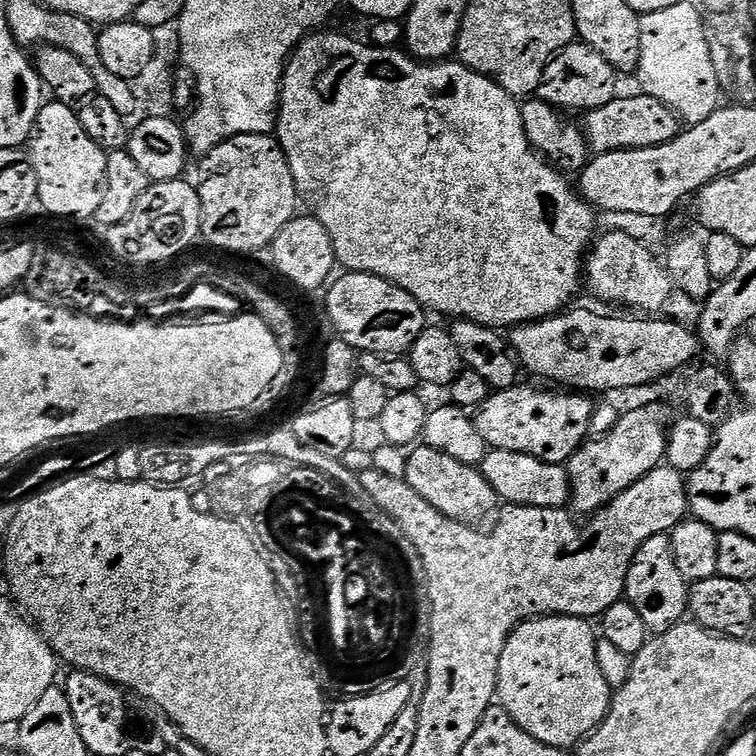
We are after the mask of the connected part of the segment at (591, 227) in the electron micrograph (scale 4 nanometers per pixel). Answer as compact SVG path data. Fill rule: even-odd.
M316 30L304 37L299 44L296 45L295 52L288 57L287 64L284 65L284 79L280 81L280 107L276 118L276 126L274 135L280 141L282 150L288 159L290 170L294 174L294 182L296 190L301 201L304 200L309 204L311 215L322 222L322 226L326 226L326 234L330 234L330 242L334 246L334 254L341 269L349 272L369 272L378 278L386 278L391 284L396 284L402 290L406 290L420 304L423 304L425 309L436 312L441 312L449 318L461 318L463 320L472 320L475 323L485 324L497 330L510 330L517 325L528 324L532 321L544 319L544 317L555 316L557 312L565 307L564 304L579 288L582 288L582 273L586 268L586 253L589 251L590 245L594 240L596 228L596 216L591 204L580 195L575 187L568 185L569 178L560 168L553 166L543 155L538 154L536 148L533 147L531 141L528 140L526 130L523 128L523 114L521 105L518 103L517 97L512 96L506 90L498 87L490 77L482 75L481 72L476 72L473 68L467 68L459 62L421 62L413 58L407 51L399 52L396 48L371 48L368 44L359 44L356 40L351 40L348 36L343 36L342 33L336 32L333 36L327 36L324 30Z

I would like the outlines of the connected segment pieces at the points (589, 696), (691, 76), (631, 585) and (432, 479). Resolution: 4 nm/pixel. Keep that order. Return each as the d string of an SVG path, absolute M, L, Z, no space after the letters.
M535 616L526 620L512 631L506 646L502 650L502 658L496 673L496 695L499 707L514 718L526 734L538 738L546 746L554 746L565 750L579 745L608 716L612 707L614 689L602 678L602 670L598 670L596 657L597 633L587 619L582 616Z
M678 2L664 10L641 15L640 67L634 73L635 79L640 79L639 91L643 95L658 98L670 106L688 126L706 122L706 118L722 104L722 89L710 62L710 48L706 42L708 32L700 17L701 9L697 8Z
M665 534L646 538L638 554L634 554L634 562L630 562L630 570L626 574L623 599L642 614L642 622L646 622L649 633L659 634L685 619L689 587L689 581L685 580L682 570L678 570L678 562L674 560L672 537Z
M427 446L413 447L407 453L407 458L408 465L404 479L415 492L426 498L426 502L430 502L430 506L434 506L434 510L455 520L480 522L476 520L482 519L492 507L493 509L497 507L496 491L490 486L490 482L479 467L443 456L438 450Z

